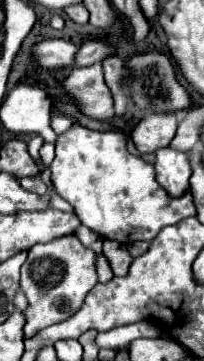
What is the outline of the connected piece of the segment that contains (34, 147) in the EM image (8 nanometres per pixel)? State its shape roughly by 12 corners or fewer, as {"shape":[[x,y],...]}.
{"shape":[[35,135],[28,142],[28,151],[37,161],[40,171],[45,169],[42,164],[39,149],[44,139]]}

